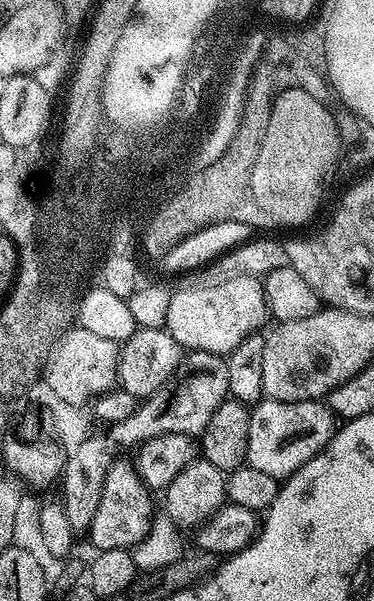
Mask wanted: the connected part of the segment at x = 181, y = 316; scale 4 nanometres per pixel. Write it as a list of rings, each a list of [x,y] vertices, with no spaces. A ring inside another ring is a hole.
[[[258,276],[254,281],[232,281],[224,289],[204,289],[204,293],[181,293],[177,288],[170,299],[170,311],[166,311],[166,328],[185,351],[227,355],[242,339],[261,332],[269,317],[264,282]]]

